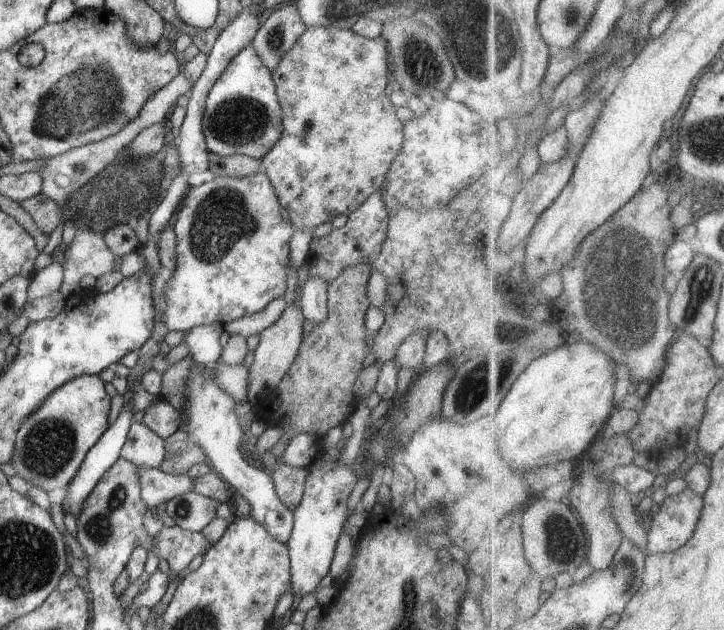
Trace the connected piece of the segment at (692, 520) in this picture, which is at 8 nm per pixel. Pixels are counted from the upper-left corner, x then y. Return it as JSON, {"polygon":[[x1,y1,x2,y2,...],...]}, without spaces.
{"polygon":[[693,488,668,496,652,520,648,554,676,552,690,542,704,509,705,495]]}

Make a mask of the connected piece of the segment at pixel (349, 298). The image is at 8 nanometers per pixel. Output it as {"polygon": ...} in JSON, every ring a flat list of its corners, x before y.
{"polygon":[[360,263,346,268,328,285,327,309,328,318,318,326,314,326,310,335,303,338,298,349,298,354,290,370,281,378,274,390,270,390,280,400,284,413,284,420,280,425,285,428,283,436,270,449,277,457,282,457,289,440,301,432,311,432,322,440,327,432,341,426,352,414,358,398,354,396,352,386,364,367,364,358,371,350,370,342,372,333,366,329,364,315,371,302,367,295,367,282,373,268,368,263]]}

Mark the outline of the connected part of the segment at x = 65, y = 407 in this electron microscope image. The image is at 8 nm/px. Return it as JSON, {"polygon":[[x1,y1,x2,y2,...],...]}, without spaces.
{"polygon":[[82,375,64,383,49,394,48,398,45,398,39,408,25,419,23,425,17,430,14,441,15,453,11,462,16,475,25,479,30,487,41,487,46,492,68,485,76,476,88,450,100,440,100,436,108,428,111,396,105,388,106,385,99,375]]}

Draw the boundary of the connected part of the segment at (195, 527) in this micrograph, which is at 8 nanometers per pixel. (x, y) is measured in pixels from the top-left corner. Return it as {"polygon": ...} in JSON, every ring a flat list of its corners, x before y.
{"polygon":[[190,491,171,498,165,503,165,511,180,528,187,531,201,531,217,517,220,503,217,498]]}

